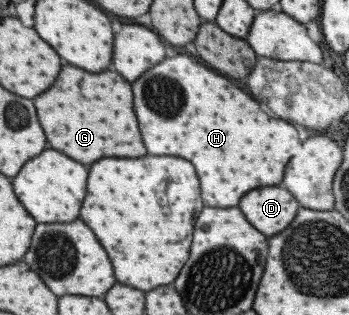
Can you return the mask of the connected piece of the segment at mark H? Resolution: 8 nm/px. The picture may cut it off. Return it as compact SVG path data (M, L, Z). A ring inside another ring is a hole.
M189 56L165 58L145 74L141 74L133 84L133 110L139 122L139 132L147 154L153 156L181 156L189 160L197 172L201 198L205 206L211 208L229 208L237 206L243 192L249 192L257 186L273 186L281 182L283 168L293 156L293 150L301 146L297 132L291 124L283 120L269 118L259 110L257 102L251 100L245 92L233 86L229 80L213 74L205 66L193 62Z

